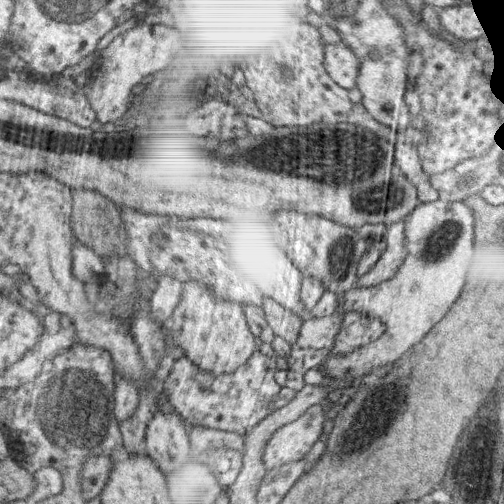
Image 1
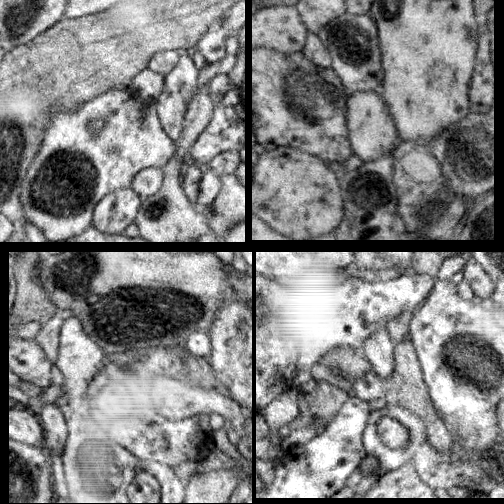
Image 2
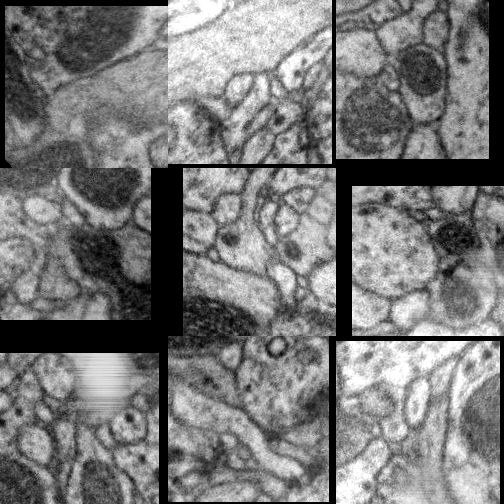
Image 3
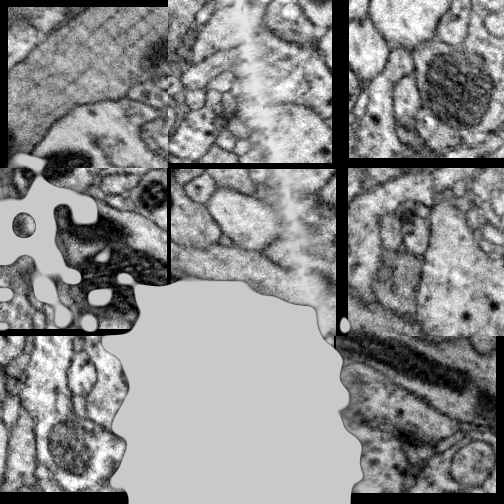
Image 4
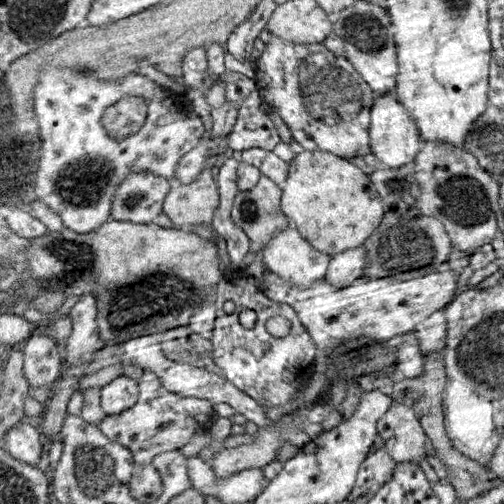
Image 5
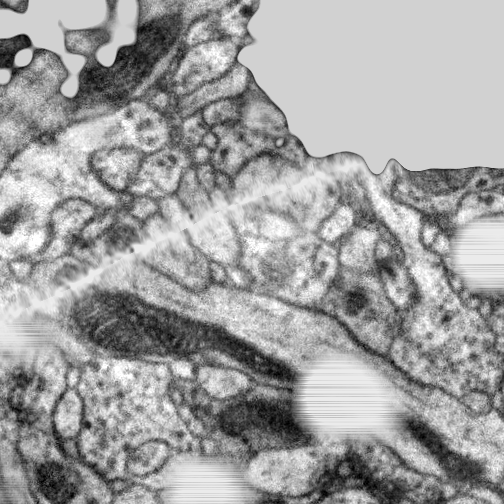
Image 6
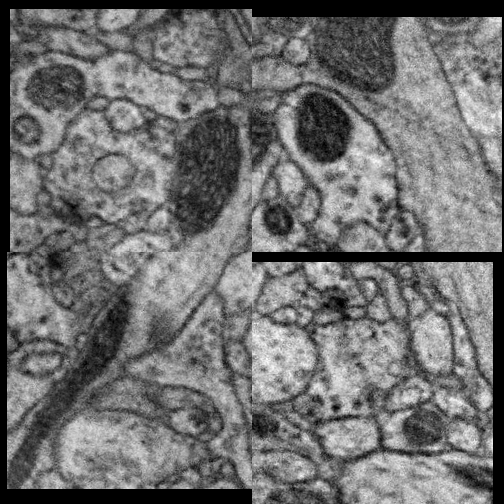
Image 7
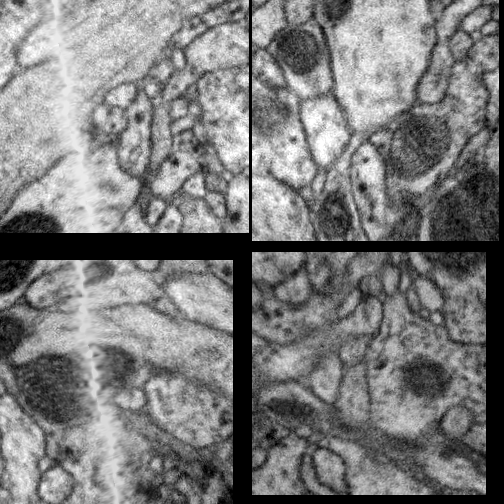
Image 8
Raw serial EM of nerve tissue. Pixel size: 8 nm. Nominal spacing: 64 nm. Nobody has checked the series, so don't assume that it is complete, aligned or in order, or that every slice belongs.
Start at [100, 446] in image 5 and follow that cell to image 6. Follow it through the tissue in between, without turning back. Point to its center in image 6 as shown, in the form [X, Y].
[70, 493]

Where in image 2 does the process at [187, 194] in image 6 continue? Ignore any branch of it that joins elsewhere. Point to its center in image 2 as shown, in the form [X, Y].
[234, 203]

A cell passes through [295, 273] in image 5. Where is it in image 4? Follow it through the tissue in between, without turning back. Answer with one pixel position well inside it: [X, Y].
[244, 219]

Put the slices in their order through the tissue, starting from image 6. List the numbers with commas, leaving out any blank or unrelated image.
6, 1, 4, 7, 8, 2, 3, 5

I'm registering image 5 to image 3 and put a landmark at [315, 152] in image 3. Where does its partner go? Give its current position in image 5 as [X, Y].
[278, 119]

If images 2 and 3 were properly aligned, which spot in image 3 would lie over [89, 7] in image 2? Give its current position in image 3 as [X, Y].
[170, 28]

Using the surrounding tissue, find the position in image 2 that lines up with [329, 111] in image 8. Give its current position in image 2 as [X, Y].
[376, 101]

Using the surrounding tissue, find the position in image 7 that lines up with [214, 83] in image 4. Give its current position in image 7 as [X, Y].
[378, 306]

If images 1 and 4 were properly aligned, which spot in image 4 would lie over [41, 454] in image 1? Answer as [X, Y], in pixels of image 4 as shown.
[500, 52]

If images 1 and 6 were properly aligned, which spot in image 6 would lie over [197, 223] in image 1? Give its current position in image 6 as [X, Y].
[270, 288]

